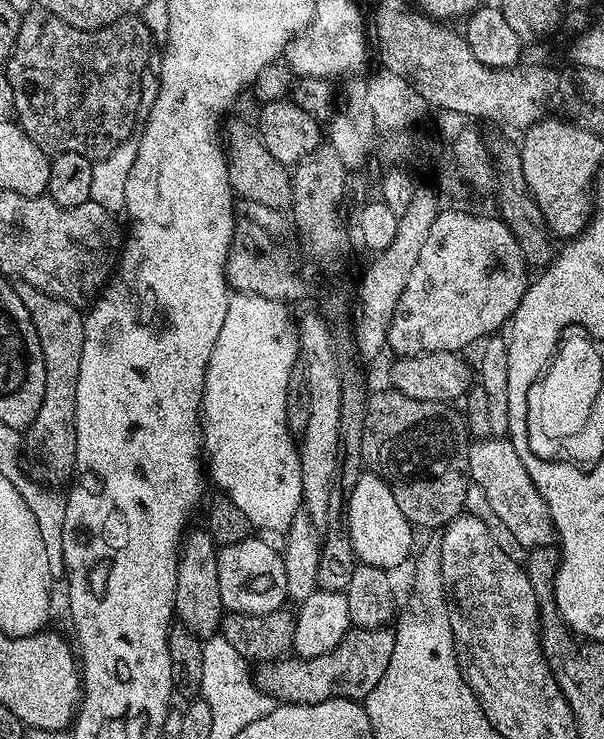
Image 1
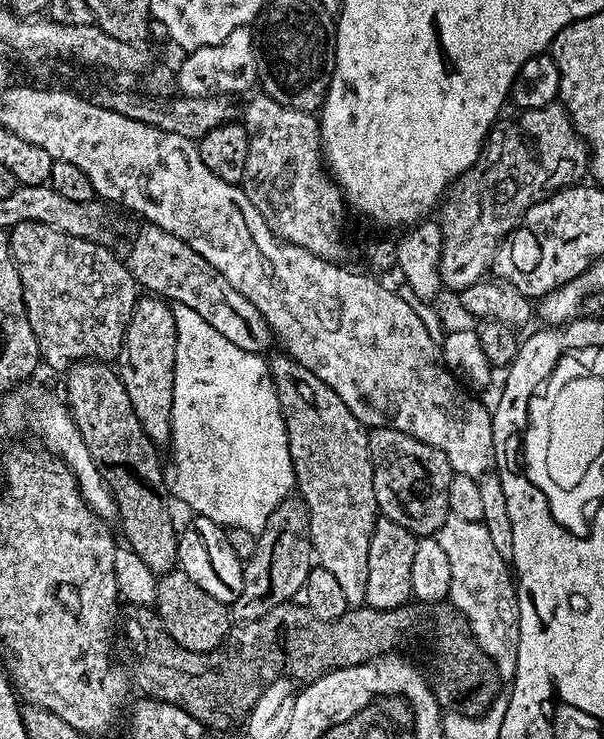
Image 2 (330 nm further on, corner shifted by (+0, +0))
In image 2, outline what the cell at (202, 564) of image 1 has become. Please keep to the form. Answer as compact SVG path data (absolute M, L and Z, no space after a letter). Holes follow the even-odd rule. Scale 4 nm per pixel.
M155 294L141 295L126 326L118 371L126 394L130 394L130 406L134 406L134 414L138 414L138 422L142 422L142 430L146 430L157 446L167 445L172 439L175 361L176 327L172 304Z

